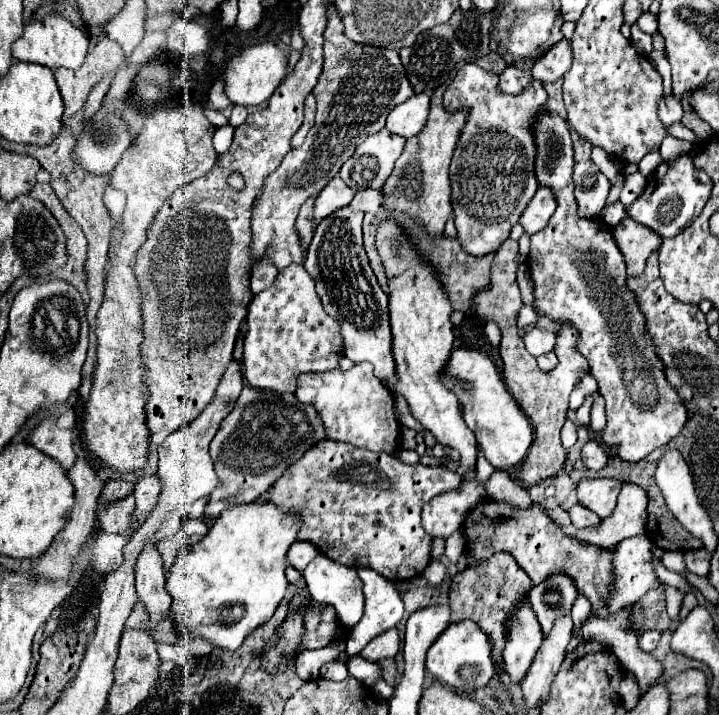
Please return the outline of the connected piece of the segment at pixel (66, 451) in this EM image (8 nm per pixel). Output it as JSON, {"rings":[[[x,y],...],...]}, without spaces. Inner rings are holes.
{"rings":[[[46,418],[42,420],[34,432],[30,434],[30,444],[38,450],[46,452],[48,456],[56,458],[62,468],[68,472],[76,462],[74,442],[72,442],[72,430],[62,430],[56,426],[54,420]]]}

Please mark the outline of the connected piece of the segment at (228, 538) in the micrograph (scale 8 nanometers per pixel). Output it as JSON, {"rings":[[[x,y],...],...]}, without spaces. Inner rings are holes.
{"rings":[[[256,500],[254,504],[234,504],[226,512],[222,512],[200,542],[188,546],[184,554],[180,552],[176,556],[166,578],[166,590],[172,596],[170,610],[174,614],[178,634],[188,640],[204,638],[206,642],[222,650],[238,650],[252,630],[266,624],[274,616],[278,604],[284,598],[288,586],[284,576],[284,570],[288,566],[286,548],[290,548],[290,544],[294,542],[296,532],[298,518],[264,500]],[[236,606],[242,608],[240,614],[234,614]]]}

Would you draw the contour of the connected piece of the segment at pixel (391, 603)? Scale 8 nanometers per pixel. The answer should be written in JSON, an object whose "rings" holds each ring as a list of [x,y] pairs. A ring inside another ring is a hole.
{"rings":[[[358,568],[358,578],[362,580],[362,592],[364,592],[364,598],[366,598],[366,610],[364,610],[364,616],[362,620],[350,630],[350,636],[346,640],[346,654],[348,656],[358,656],[362,652],[362,648],[378,634],[394,628],[400,618],[402,618],[402,612],[404,612],[404,604],[402,604],[402,598],[400,598],[400,592],[396,590],[396,584],[386,580],[382,574],[370,570],[370,568]]]}

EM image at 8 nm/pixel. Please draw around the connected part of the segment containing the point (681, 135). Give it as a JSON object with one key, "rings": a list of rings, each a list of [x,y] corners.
{"rings":[[[676,122],[672,126],[668,126],[668,136],[672,138],[678,138],[678,140],[688,140],[688,142],[694,142],[694,132],[688,130],[684,124]]]}

